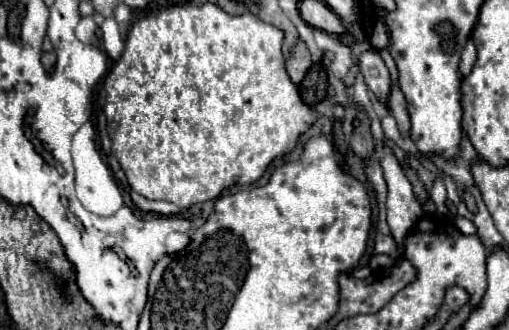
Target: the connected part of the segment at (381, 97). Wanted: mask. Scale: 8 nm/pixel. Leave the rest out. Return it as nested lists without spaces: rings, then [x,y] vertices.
[[[374,49],[360,55],[360,71],[362,71],[370,91],[376,95],[376,99],[388,107],[390,73],[388,73],[384,61],[380,59],[380,55]]]

